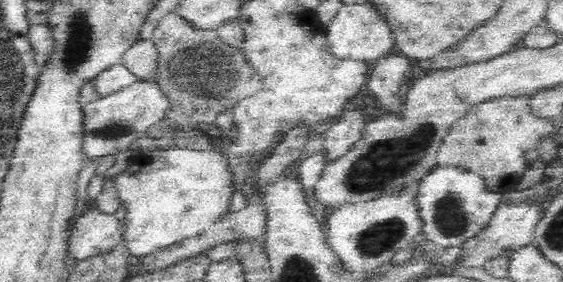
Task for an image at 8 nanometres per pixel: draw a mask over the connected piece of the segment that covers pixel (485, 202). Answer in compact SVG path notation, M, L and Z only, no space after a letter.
M436 165L415 187L418 192L420 216L424 219L423 233L439 249L460 247L488 224L496 207L503 202L501 192L486 188L479 174L460 167Z

